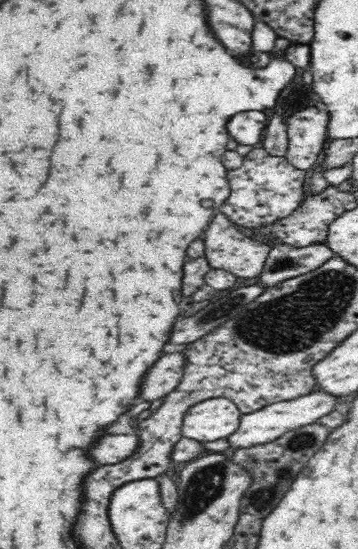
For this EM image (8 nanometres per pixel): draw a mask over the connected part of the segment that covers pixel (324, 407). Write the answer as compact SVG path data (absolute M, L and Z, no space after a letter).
M314 390L311 394L305 394L293 400L274 402L264 406L261 410L255 410L251 414L240 416L240 425L237 430L226 439L229 441L229 449L249 448L274 442L283 434L317 422L322 416L331 411L339 410L337 406L340 396L330 396L322 390Z

